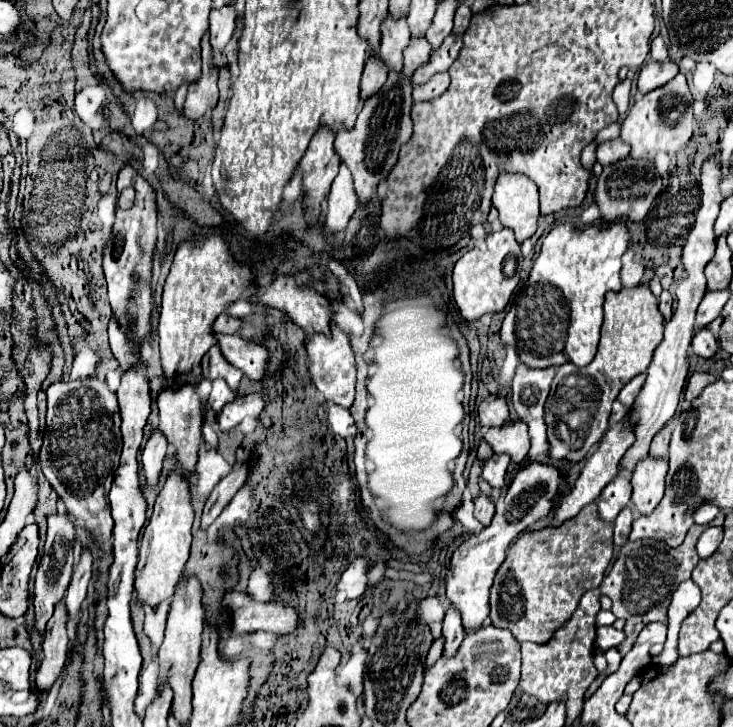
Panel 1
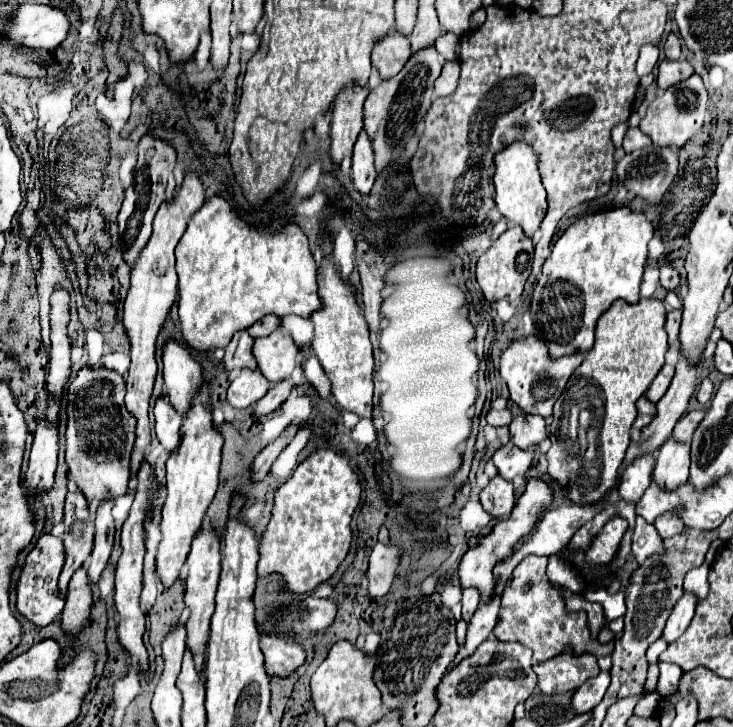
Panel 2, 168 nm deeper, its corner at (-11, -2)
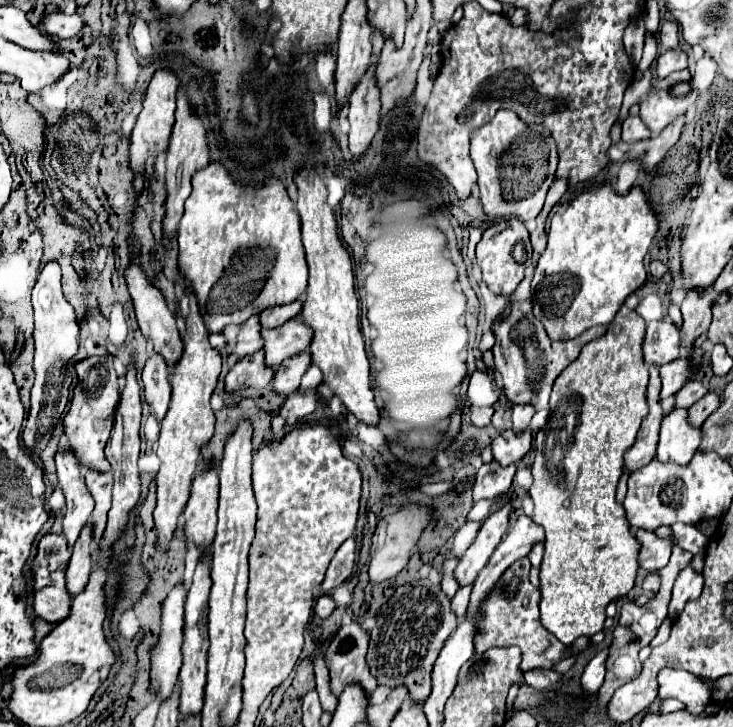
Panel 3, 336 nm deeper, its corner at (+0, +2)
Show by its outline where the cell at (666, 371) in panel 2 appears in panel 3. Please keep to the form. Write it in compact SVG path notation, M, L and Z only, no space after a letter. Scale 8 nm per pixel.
M684 354L678 360L660 366L660 376L662 376L660 396L662 398L674 396L696 374L698 368L700 368L700 364L694 360L688 360L688 356L684 356Z

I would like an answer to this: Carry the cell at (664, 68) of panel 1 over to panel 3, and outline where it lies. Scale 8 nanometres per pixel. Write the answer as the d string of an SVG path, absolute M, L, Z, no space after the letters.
M680 48L666 50L656 60L656 74L658 74L658 78L666 78L668 74L672 74L676 70L684 70L686 66L688 66L688 56L684 50L680 50Z

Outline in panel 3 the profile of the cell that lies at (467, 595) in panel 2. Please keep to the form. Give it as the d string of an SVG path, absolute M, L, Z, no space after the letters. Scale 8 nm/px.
M506 504L500 510L496 510L494 514L490 514L484 520L474 544L464 552L464 556L458 558L458 566L454 570L454 576L460 582L460 586L472 584L476 580L478 572L484 568L488 558L492 556L492 552L500 544L502 536L506 534L508 524L510 524L510 512L512 512L512 506Z

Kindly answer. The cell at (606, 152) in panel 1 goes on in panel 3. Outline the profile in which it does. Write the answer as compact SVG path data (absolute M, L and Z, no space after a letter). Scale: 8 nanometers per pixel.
M628 116L624 120L624 124L622 124L622 140L624 142L638 142L638 140L644 140L648 136L650 136L650 132L642 124L640 116Z

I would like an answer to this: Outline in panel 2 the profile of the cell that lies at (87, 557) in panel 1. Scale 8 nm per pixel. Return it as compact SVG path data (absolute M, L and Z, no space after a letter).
M81 368L77 378L71 382L67 390L67 430L65 430L67 440L65 462L69 466L67 478L75 480L77 488L85 494L87 502L93 500L101 502L95 518L95 544L87 564L87 576L91 584L99 582L99 576L107 566L113 548L113 536L115 536L115 524L111 516L111 508L115 504L113 500L127 494L127 482L131 478L129 458L135 446L135 418L131 416L131 412L127 412L123 396L125 396L125 380L117 372L105 368L99 370Z

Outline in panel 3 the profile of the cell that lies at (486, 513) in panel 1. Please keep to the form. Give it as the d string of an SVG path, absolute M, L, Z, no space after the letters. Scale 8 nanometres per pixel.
M496 460L484 464L484 466L478 470L476 482L474 482L474 486L472 486L474 502L478 502L478 500L482 500L482 498L502 496L502 494L510 488L514 474L516 474L516 464L512 464L512 466L502 466L502 464L496 462Z

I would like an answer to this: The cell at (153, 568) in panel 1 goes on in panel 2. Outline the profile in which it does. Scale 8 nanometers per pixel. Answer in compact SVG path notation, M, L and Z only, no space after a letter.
M199 396L193 400L181 424L181 442L167 460L167 500L163 504L161 520L161 542L157 546L157 574L165 588L171 588L179 578L179 572L191 550L191 542L201 530L203 516L215 496L219 484L219 462L221 462L223 438L213 428L211 414L203 408Z

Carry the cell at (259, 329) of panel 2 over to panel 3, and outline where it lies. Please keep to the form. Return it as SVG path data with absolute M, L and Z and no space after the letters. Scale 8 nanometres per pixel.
M292 302L292 304L284 304L284 306L272 306L272 308L266 308L262 314L260 314L260 322L264 328L276 328L292 318L296 318L298 314L302 312L302 302Z

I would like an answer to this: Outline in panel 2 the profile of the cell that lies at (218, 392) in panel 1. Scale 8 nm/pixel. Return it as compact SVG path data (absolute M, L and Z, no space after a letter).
M241 370L227 390L227 402L233 408L249 408L269 390L269 386L271 384L263 378L259 370Z

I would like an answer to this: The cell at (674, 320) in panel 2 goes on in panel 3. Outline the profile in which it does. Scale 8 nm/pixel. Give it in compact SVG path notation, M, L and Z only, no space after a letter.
M648 322L648 330L644 336L644 360L646 364L666 364L680 356L680 332L668 322Z

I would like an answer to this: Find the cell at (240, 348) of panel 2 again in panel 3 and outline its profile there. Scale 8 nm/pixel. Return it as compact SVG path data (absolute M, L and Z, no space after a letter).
M254 314L252 318L248 318L246 322L238 324L238 326L230 326L228 330L224 330L224 334L228 336L228 340L232 342L232 352L242 358L248 354L254 354L262 348L264 338L260 336L260 316Z

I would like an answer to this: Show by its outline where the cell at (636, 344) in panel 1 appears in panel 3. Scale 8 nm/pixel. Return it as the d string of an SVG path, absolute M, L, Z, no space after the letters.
M622 306L620 312L616 314L616 318L608 324L608 332L602 338L592 340L588 346L582 348L580 356L558 376L554 390L552 390L552 398L550 398L550 418L546 422L546 426L536 434L536 460L532 466L532 488L530 488L530 496L534 502L534 514L532 520L536 524L540 524L544 528L546 534L546 542L544 542L544 560L540 564L540 592L542 592L542 600L540 600L540 622L542 626L552 632L564 646L574 644L576 638L580 636L594 636L598 632L604 630L604 620L606 620L606 606L622 596L626 596L634 584L636 584L636 576L638 576L638 554L640 554L640 542L636 540L636 536L630 530L630 524L626 520L626 512L624 506L616 502L616 486L618 480L622 476L622 466L624 466L624 452L628 448L632 448L632 444L636 442L636 434L640 430L640 424L644 420L644 416L648 416L648 404L646 404L646 388L648 388L648 366L644 364L642 358L642 342L644 342L644 332L646 332L646 324L644 320L630 308Z

